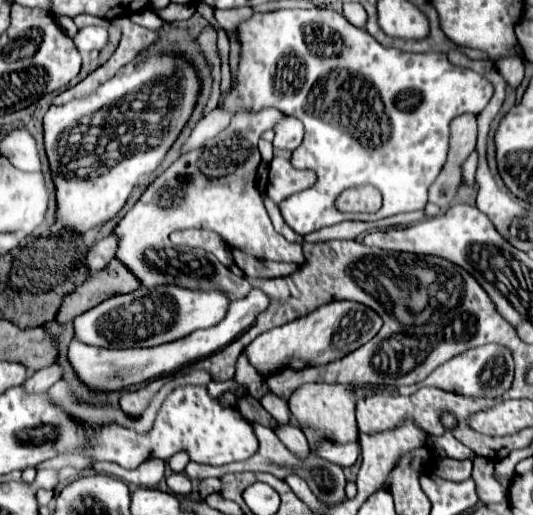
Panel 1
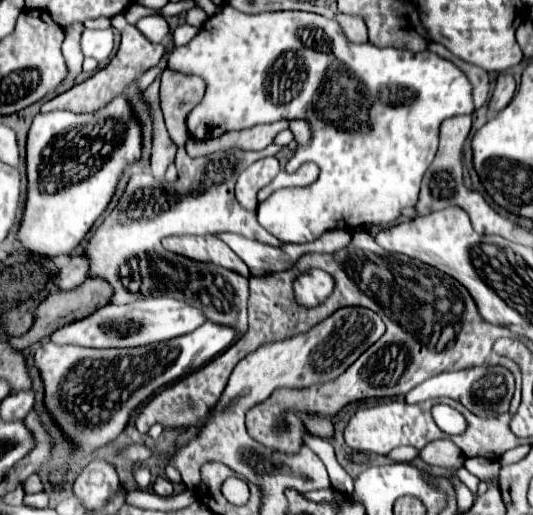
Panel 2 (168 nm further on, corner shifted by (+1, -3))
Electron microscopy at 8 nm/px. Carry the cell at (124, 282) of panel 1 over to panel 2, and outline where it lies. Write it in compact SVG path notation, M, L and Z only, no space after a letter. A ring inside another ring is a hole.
M100 277L86 279L86 283L82 283L82 285L76 287L76 289L70 289L70 291L54 291L54 293L50 293L50 295L38 305L38 309L36 309L36 323L32 325L32 329L30 329L26 335L22 335L22 337L10 339L10 343L12 343L14 349L20 349L20 351L22 351L22 349L26 349L28 345L38 343L38 341L42 341L44 337L52 335L56 329L60 329L60 327L64 327L64 325L68 325L68 323L74 323L74 321L78 321L78 319L88 317L88 315L94 313L96 309L108 305L110 299L112 299L112 287L110 287L110 283L108 283L106 279L100 279Z

